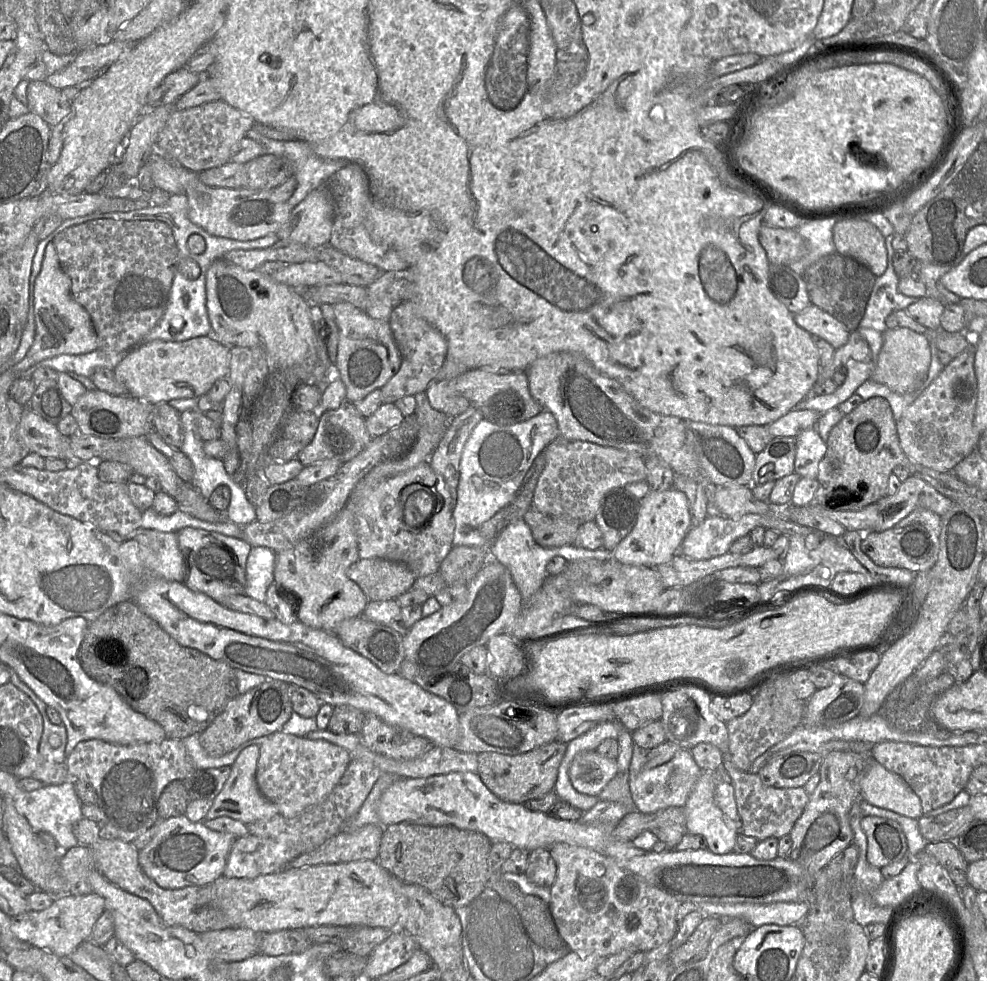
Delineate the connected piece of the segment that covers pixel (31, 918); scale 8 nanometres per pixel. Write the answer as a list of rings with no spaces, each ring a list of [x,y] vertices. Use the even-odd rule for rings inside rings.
[[[94,892],[85,895],[64,894],[55,897],[52,905],[45,910],[28,911],[11,917],[10,928],[18,939],[64,957],[89,940],[94,924],[104,911],[104,898]]]

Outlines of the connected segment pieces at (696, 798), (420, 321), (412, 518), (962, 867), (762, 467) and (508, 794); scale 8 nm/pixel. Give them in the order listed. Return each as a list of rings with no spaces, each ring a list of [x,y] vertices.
[[[703,771],[684,806],[686,833],[701,835],[714,854],[732,853],[738,829],[716,805],[712,771]]]
[[[403,301],[392,311],[390,328],[401,355],[399,371],[380,389],[382,404],[395,403],[405,396],[426,392],[429,383],[436,377],[447,355],[447,341],[444,336],[426,320],[413,311],[412,301]]]
[[[415,483],[403,489],[400,495],[402,510],[404,505],[404,522],[420,527],[430,517],[434,509],[431,490],[424,485]]]
[[[955,842],[928,843],[925,851],[946,870],[949,878],[958,888],[968,885],[967,869],[969,863]]]
[[[774,437],[756,454],[752,484],[777,481],[794,472],[795,437]]]
[[[553,741],[529,752],[509,756],[495,752],[477,754],[478,775],[483,784],[499,799],[516,804],[541,798],[553,791],[558,768],[566,752],[566,744]]]

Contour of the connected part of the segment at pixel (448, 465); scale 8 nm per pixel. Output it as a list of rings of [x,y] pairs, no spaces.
[[[471,405],[467,411],[450,419],[438,447],[430,458],[432,469],[443,476],[447,484],[453,499],[453,510],[457,502],[462,451],[471,431],[481,420],[482,414]]]

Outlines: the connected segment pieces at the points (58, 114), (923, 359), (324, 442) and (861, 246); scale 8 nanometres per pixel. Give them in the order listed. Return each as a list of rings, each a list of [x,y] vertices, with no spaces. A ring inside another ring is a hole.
[[[45,79],[30,81],[27,87],[27,106],[51,127],[64,122],[71,111],[72,102]]]
[[[909,328],[887,329],[883,333],[883,345],[870,379],[887,386],[895,393],[911,393],[927,378],[930,360],[931,349],[927,334],[918,334]]]
[[[345,401],[338,409],[318,414],[317,431],[312,441],[297,456],[304,467],[326,459],[337,459],[346,463],[361,453],[373,440],[366,428],[365,418],[355,408],[354,403]]]
[[[854,218],[839,221],[833,227],[836,253],[867,267],[876,277],[887,269],[886,237],[872,223]]]

